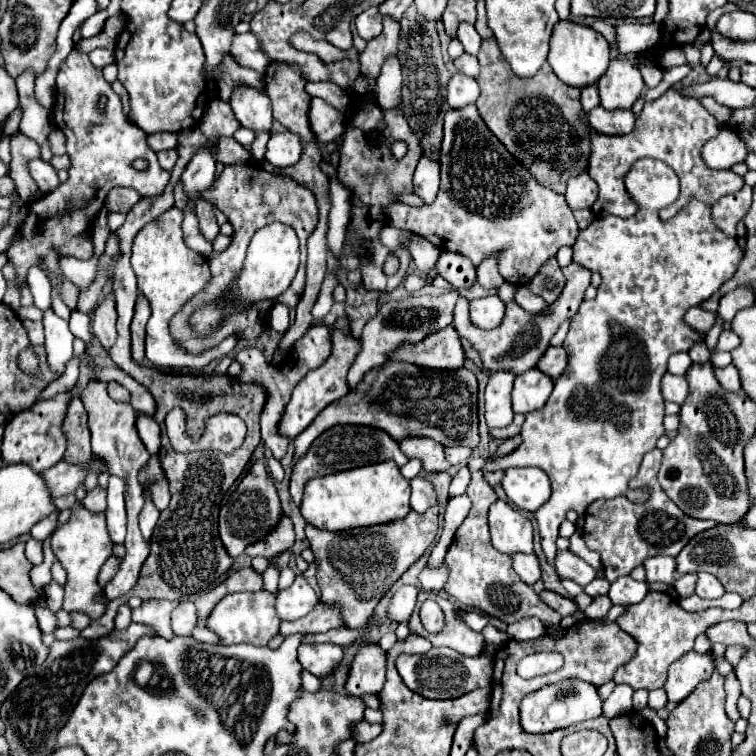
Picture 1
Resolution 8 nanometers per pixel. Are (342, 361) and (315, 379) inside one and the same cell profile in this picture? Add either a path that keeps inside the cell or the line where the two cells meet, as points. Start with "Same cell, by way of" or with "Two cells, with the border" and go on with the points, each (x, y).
Same cell, by way of (315, 378)

